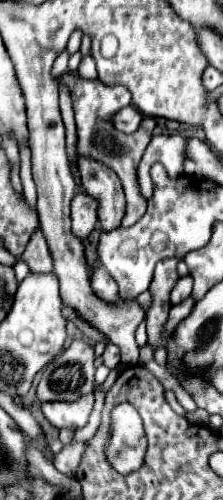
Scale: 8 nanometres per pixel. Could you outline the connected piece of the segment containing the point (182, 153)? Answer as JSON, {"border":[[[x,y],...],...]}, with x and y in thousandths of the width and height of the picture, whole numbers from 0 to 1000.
{"border":[[[700,270],[682,274],[637,322],[628,322],[628,334],[619,334],[619,362],[628,362],[628,378],[637,378],[637,390],[655,398],[682,394],[682,382],[691,382],[691,366],[673,358],[673,334],[691,326],[726,326],[753,354],[780,358],[780,354],[816,354],[816,326],[834,322],[834,286],[825,286],[825,274],[807,270]]]}

